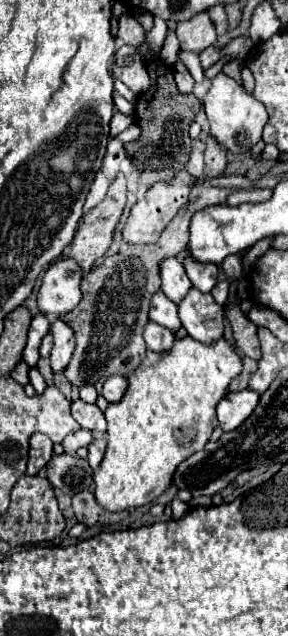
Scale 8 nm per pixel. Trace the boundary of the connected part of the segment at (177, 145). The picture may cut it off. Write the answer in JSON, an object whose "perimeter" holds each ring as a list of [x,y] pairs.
{"perimeter":[[[159,58],[147,60],[145,66],[151,76],[151,88],[139,96],[135,108],[135,120],[141,126],[141,136],[135,142],[125,144],[125,152],[137,170],[145,170],[139,174],[139,182],[151,188],[155,182],[171,181],[175,174],[173,168],[181,168],[189,160],[191,154],[189,126],[195,120],[197,110],[201,110],[201,102],[195,94],[183,94],[177,90],[171,68],[161,64]]]}

